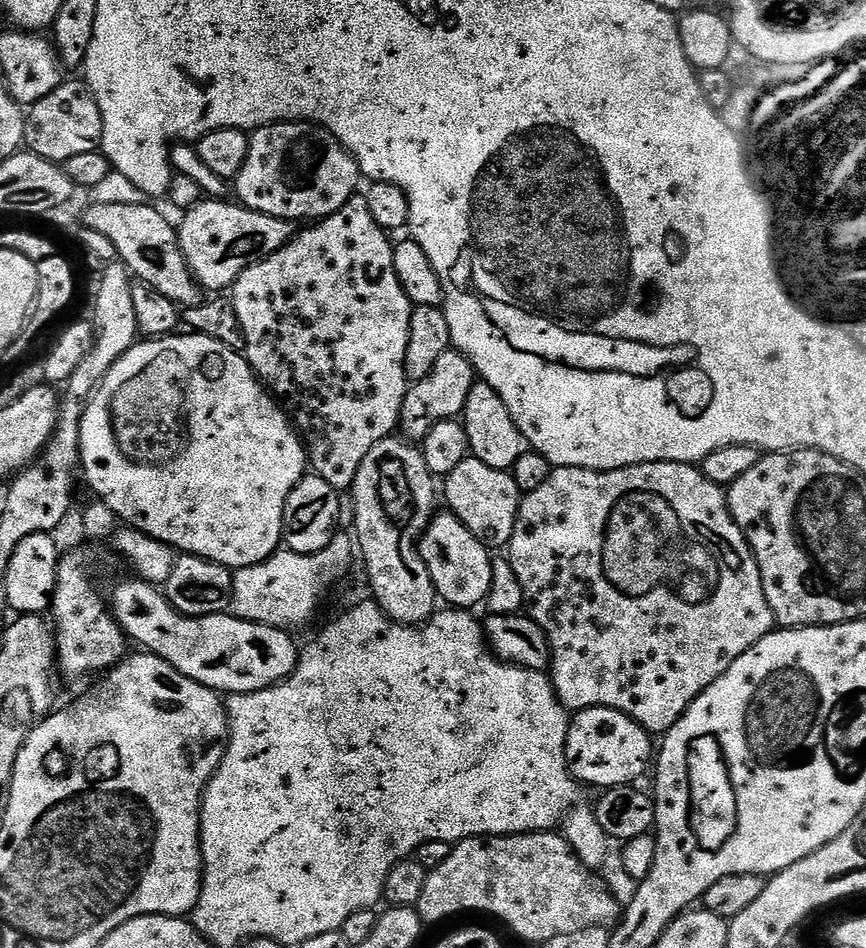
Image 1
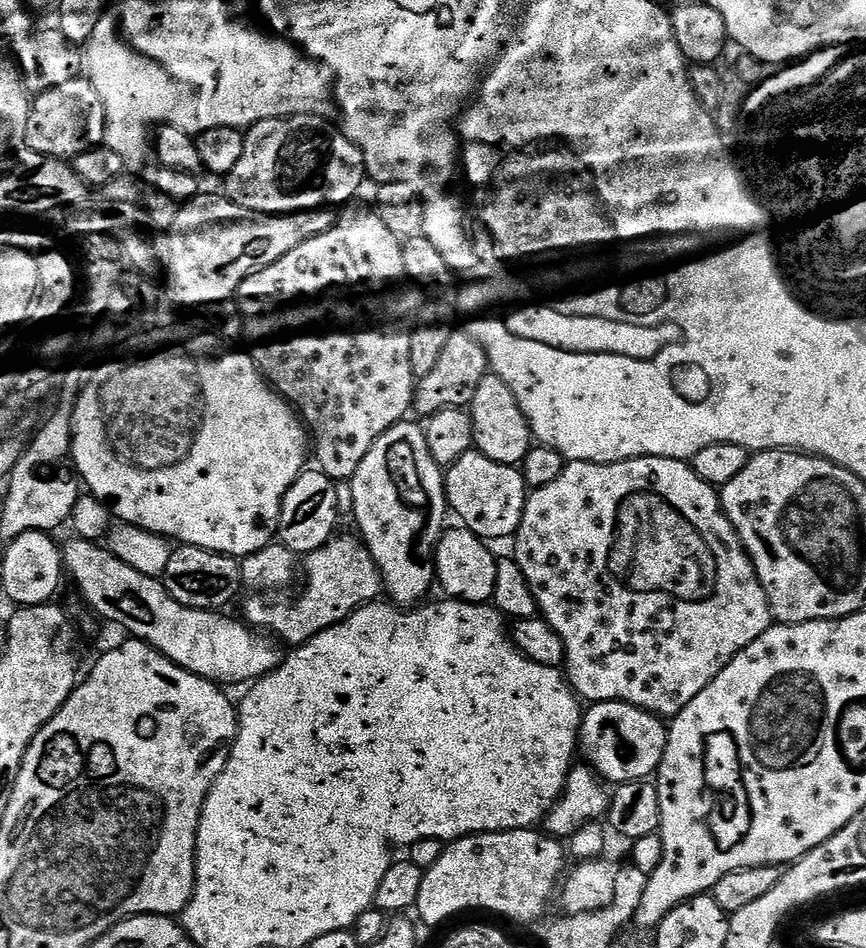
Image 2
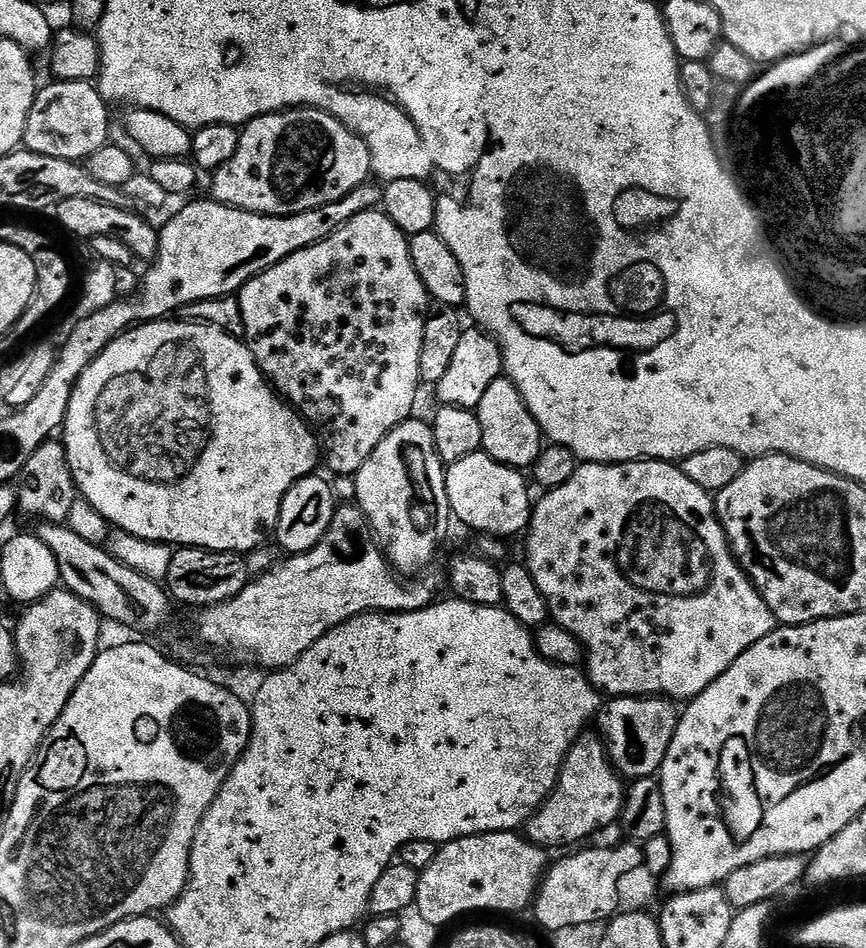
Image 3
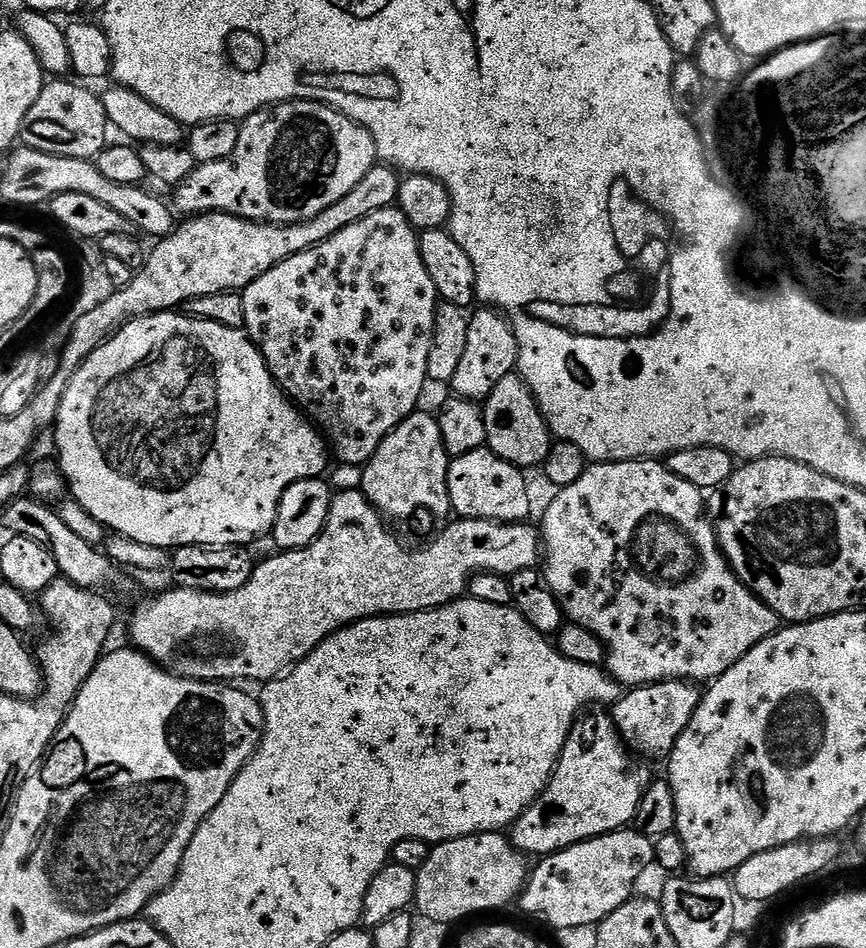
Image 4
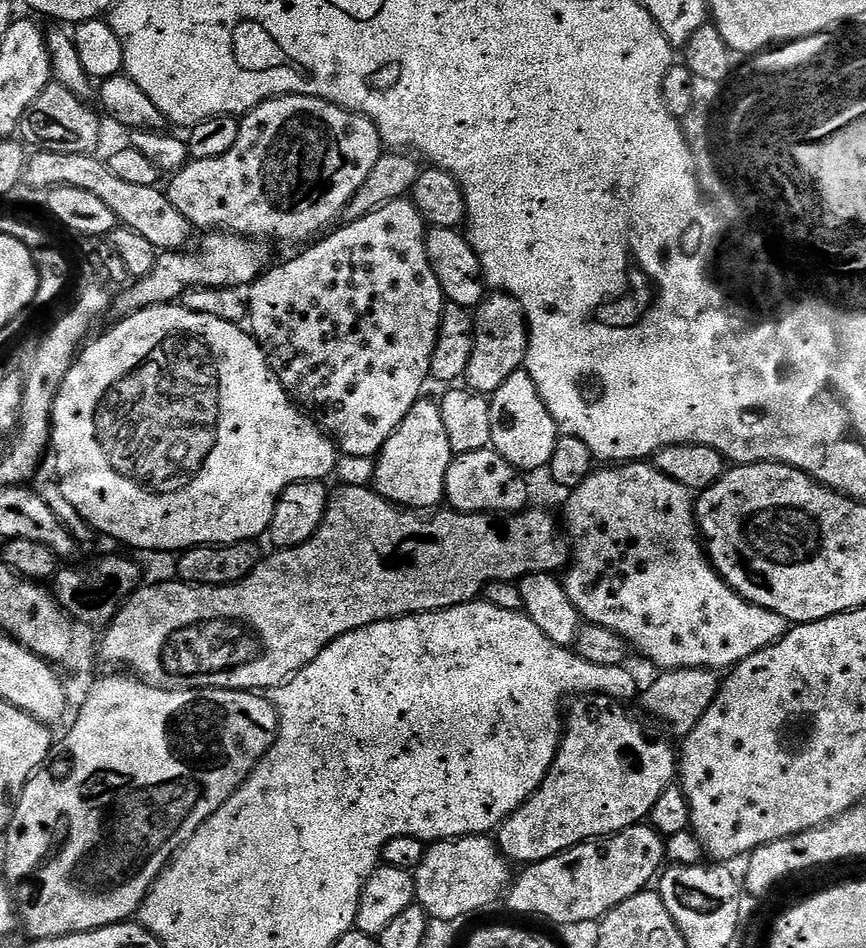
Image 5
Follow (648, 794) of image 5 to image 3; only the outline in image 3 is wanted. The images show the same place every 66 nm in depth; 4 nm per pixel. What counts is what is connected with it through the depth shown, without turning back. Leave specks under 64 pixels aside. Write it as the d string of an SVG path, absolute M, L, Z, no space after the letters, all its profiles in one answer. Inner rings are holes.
M581 734L572 741L572 748L560 771L560 781L543 806L528 819L527 839L539 848L553 850L567 844L580 846L603 827L617 823L624 809L625 781L608 759L608 749L599 735Z

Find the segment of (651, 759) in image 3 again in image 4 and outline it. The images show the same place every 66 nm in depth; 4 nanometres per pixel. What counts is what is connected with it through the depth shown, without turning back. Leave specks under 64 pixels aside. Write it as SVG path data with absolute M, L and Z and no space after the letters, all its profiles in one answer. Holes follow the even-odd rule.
M663 680L657 684L644 684L640 688L625 691L620 701L611 705L610 715L629 752L649 761L663 761L667 758L674 750L682 730L690 726L694 710L698 710L702 692L696 688L699 687L687 680Z

